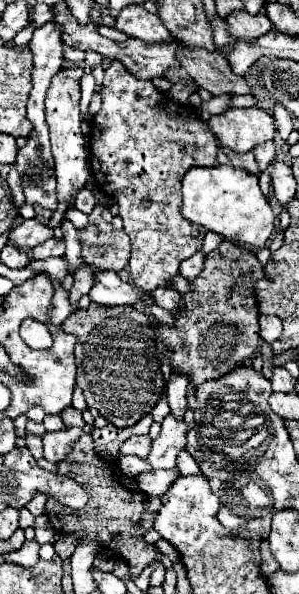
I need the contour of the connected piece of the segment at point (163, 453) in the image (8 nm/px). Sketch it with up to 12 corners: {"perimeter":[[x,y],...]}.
{"perimeter":[[167,414],[145,458],[149,466],[175,468],[185,448],[185,420]]}

